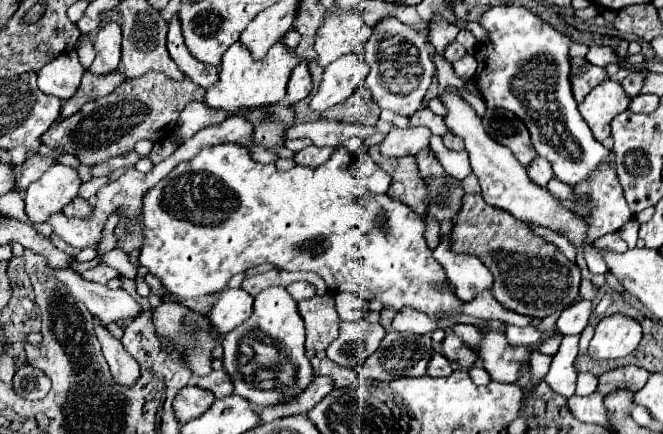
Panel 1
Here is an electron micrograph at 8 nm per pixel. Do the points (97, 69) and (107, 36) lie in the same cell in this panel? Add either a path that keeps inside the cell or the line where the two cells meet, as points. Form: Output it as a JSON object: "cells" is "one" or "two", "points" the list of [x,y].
{"cells":"one","points":[[104,69]]}

